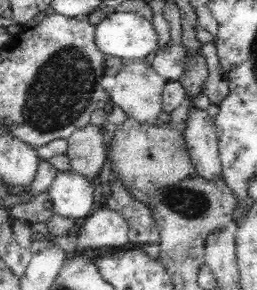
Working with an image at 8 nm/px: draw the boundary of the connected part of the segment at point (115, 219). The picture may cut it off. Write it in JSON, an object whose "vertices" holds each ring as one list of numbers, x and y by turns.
{"vertices":[[97,193,95,209,85,218,84,226,77,232,78,252,84,248,114,250,127,246,129,224,122,215,105,206,104,202,104,196]]}

